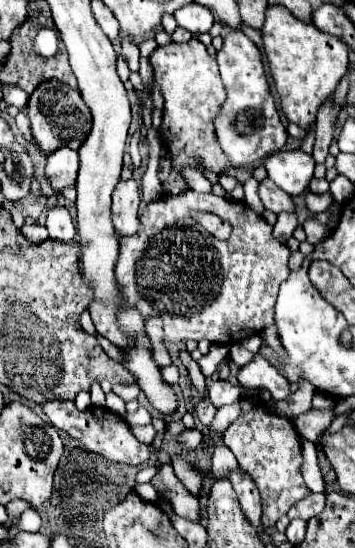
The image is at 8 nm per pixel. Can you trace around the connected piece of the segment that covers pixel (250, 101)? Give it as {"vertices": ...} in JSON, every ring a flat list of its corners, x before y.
{"vertices":[[230,30,224,38,222,50,216,54,216,60,218,60,220,76,226,86,228,98,218,118,214,120,214,126,216,126,218,142,224,154,230,158,232,166,248,166,282,150,286,144,288,132,284,124,280,122,276,102,270,94,270,88,264,76,262,56,256,44,250,42,250,38,246,38,242,32]]}

